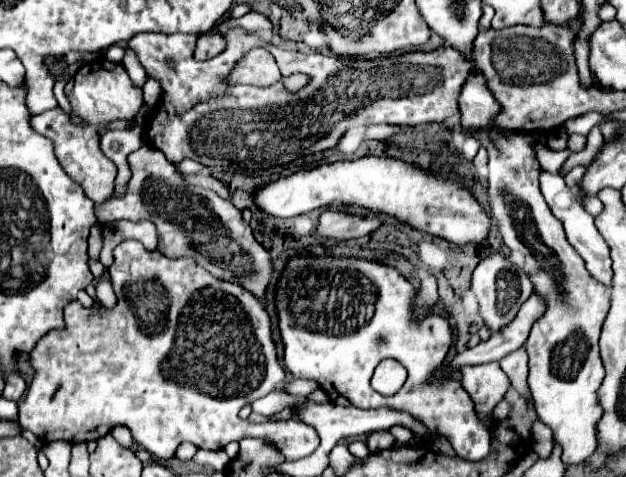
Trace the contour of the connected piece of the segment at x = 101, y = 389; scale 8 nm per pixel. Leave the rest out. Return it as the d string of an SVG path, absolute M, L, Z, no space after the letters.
M123 241L119 247L115 247L113 257L115 257L115 261L107 271L111 275L111 283L113 283L113 289L115 289L115 295L117 295L117 305L113 305L111 309L103 307L103 305L83 307L77 301L71 301L65 307L65 327L47 333L43 339L39 339L39 343L29 353L29 363L35 369L35 377L29 385L27 395L19 401L19 425L23 429L35 433L39 439L45 439L45 441L61 439L61 441L67 441L67 443L83 443L83 441L101 439L115 425L125 425L125 427L131 429L133 439L159 459L173 457L177 447L185 441L193 443L199 449L219 451L227 443L241 441L243 437L269 439L275 447L281 449L281 453L289 461L307 457L317 449L320 438L314 428L305 425L305 423L299 423L299 421L267 421L267 423L261 423L261 425L251 425L251 423L239 419L239 395L229 395L229 393L245 393L245 387L277 387L277 383L283 383L283 379L285 379L285 369L277 359L275 343L273 343L273 337L271 337L269 315L267 315L263 303L255 295L251 295L251 291L247 291L245 287L239 287L237 283L213 277L207 269L199 267L199 263L195 263L195 259L191 259L191 257L171 259L171 257L159 253L159 251L147 251L139 241Z

